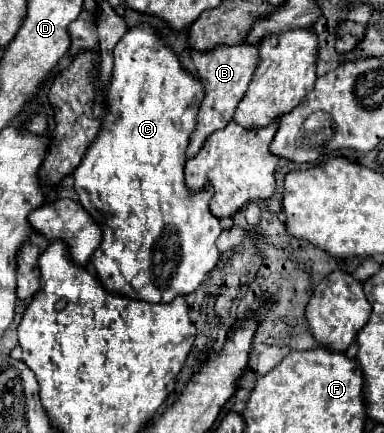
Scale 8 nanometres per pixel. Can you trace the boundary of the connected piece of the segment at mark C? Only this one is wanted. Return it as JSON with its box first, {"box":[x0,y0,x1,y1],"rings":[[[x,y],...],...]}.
{"box":[73,24,221,304],"rings":[[[147,24],[131,28],[115,46],[113,56],[115,66],[103,102],[105,116],[101,120],[101,130],[73,172],[73,186],[79,196],[77,202],[97,220],[103,232],[101,244],[91,254],[89,262],[107,292],[151,304],[169,304],[177,296],[195,292],[221,256],[215,244],[221,234],[219,218],[211,216],[207,208],[211,188],[191,194],[183,184],[185,148],[195,128],[203,86],[183,70],[173,50]]]}

